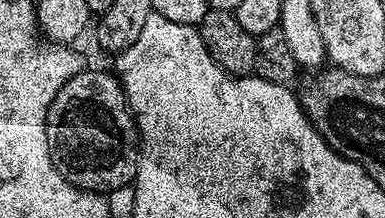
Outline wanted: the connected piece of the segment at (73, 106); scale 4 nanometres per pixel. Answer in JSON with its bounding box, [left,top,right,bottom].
[45,69,137,193]

